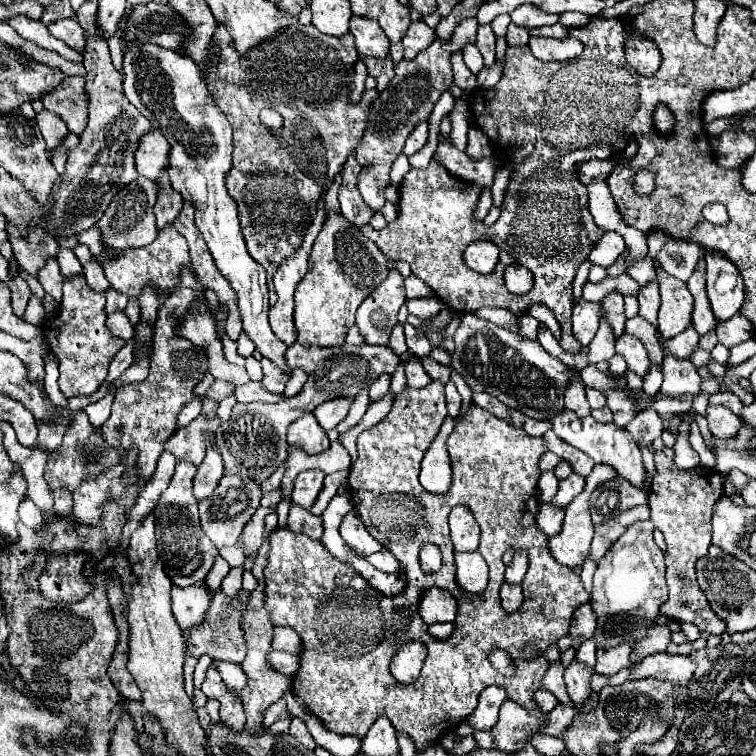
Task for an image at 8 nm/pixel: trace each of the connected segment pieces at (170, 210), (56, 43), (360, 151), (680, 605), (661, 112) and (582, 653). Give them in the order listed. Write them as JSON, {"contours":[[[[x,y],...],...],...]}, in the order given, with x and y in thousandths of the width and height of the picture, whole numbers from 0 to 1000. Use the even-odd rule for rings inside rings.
{"contours":[[[[214,233],[209,238],[209,243],[212,243],[212,257],[209,257],[209,270],[204,272],[204,283],[206,283],[209,302],[217,302],[220,296],[230,294],[230,288],[241,278],[241,267],[243,265],[241,265],[238,254],[228,251],[222,233]]],[[[21,21],[13,26],[13,34],[32,50],[48,56],[50,61],[61,63],[61,66],[71,66],[77,69],[79,74],[85,74],[87,79],[93,82],[103,82],[103,85],[110,85],[110,74],[106,69],[90,63],[90,58],[85,58],[82,53],[74,53],[66,48],[63,37],[58,32],[53,32],[53,26],[37,26],[32,21]]],[[[614,26],[598,45],[595,58],[582,58],[574,53],[561,69],[556,69],[548,79],[532,79],[524,85],[524,101],[513,111],[511,119],[503,122],[503,127],[495,132],[492,140],[487,140],[484,153],[484,172],[479,180],[479,188],[471,196],[471,212],[479,220],[479,228],[474,233],[474,251],[495,280],[503,280],[511,262],[508,262],[508,246],[516,241],[516,220],[524,212],[524,206],[532,201],[537,183],[550,169],[550,164],[566,159],[571,140],[582,130],[582,124],[593,116],[598,108],[598,93],[595,93],[595,74],[598,69],[630,58],[630,37],[632,26]]],[[[865,598],[865,611],[868,611],[868,627],[865,627],[865,635],[862,635],[862,643],[860,643],[860,651],[857,651],[857,669],[860,669],[860,675],[862,675],[862,680],[860,680],[860,688],[865,690],[865,696],[878,706],[878,712],[881,712],[881,730],[878,730],[878,738],[881,738],[881,772],[884,772],[884,794],[873,802],[873,810],[878,812],[878,815],[884,815],[884,817],[889,817],[889,820],[897,820],[897,823],[915,823],[915,825],[921,825],[923,828],[923,833],[926,836],[934,836],[934,839],[958,839],[958,833],[960,833],[960,825],[958,825],[958,820],[952,820],[944,810],[942,810],[942,804],[939,804],[939,799],[937,799],[937,794],[934,794],[934,788],[931,788],[931,783],[926,780],[926,775],[923,775],[923,770],[921,770],[921,743],[929,738],[929,735],[934,735],[937,733],[937,725],[942,722],[942,717],[939,717],[939,685],[942,685],[942,675],[944,675],[944,667],[952,661],[952,656],[955,656],[955,651],[958,651],[958,640],[955,640],[955,630],[950,627],[950,622],[944,622],[944,619],[934,619],[934,616],[923,616],[923,619],[915,619],[915,622],[899,622],[899,619],[894,619],[892,616],[892,611],[878,601],[878,598]]],[[[873,138],[873,140],[868,143],[868,148],[865,148],[865,164],[868,164],[870,175],[876,175],[876,177],[886,175],[886,172],[889,172],[889,164],[892,164],[889,148],[886,148],[881,140]]],[[[786,844],[775,847],[775,849],[765,857],[765,862],[762,862],[762,876],[775,878],[780,886],[786,886],[786,881],[788,881],[788,852],[786,852]]]]}

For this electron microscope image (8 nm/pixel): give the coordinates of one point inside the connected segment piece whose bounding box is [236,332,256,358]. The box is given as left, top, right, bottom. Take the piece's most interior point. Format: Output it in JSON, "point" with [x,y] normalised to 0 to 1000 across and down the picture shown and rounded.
{"point":[324,458]}

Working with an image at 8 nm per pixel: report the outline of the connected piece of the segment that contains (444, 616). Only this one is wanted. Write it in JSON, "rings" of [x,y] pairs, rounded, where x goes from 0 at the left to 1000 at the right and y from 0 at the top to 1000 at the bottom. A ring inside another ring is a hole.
{"rings":[[[574,775],[561,783],[554,810],[566,827],[579,823],[601,823],[606,812],[606,799],[593,780]]]}

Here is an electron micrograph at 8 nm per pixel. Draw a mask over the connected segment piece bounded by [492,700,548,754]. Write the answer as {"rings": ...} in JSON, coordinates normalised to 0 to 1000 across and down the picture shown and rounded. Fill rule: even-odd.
{"rings":[[[669,926],[661,937],[661,950],[651,963],[656,992],[667,992],[675,997],[685,995],[693,987],[693,981],[701,981],[704,974],[717,971],[717,960],[722,960],[722,955],[722,944],[709,947],[693,939],[688,931]]]}

